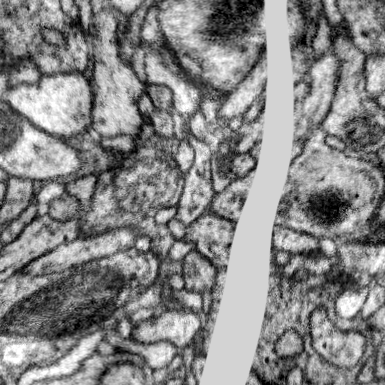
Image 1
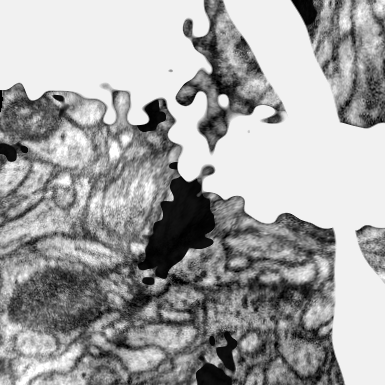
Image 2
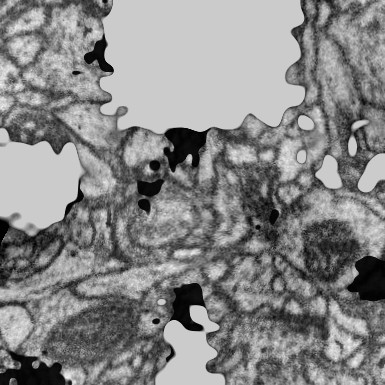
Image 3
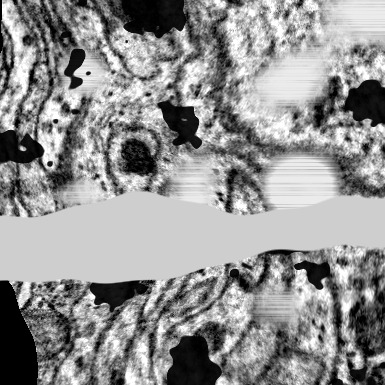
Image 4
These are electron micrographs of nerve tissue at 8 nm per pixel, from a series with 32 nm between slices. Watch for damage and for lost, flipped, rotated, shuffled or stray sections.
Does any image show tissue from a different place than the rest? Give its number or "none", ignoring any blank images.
4

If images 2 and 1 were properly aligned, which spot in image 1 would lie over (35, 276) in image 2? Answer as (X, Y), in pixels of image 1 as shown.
(34, 293)

